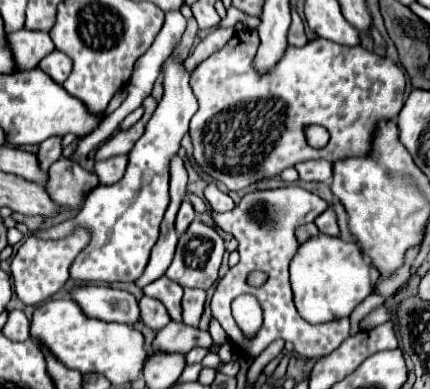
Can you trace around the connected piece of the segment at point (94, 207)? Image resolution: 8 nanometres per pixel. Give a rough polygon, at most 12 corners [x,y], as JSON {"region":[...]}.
{"region":[[183,60],[163,62],[163,98],[129,152],[125,176],[97,186],[71,278],[135,282],[169,206],[169,160],[197,112]]}

